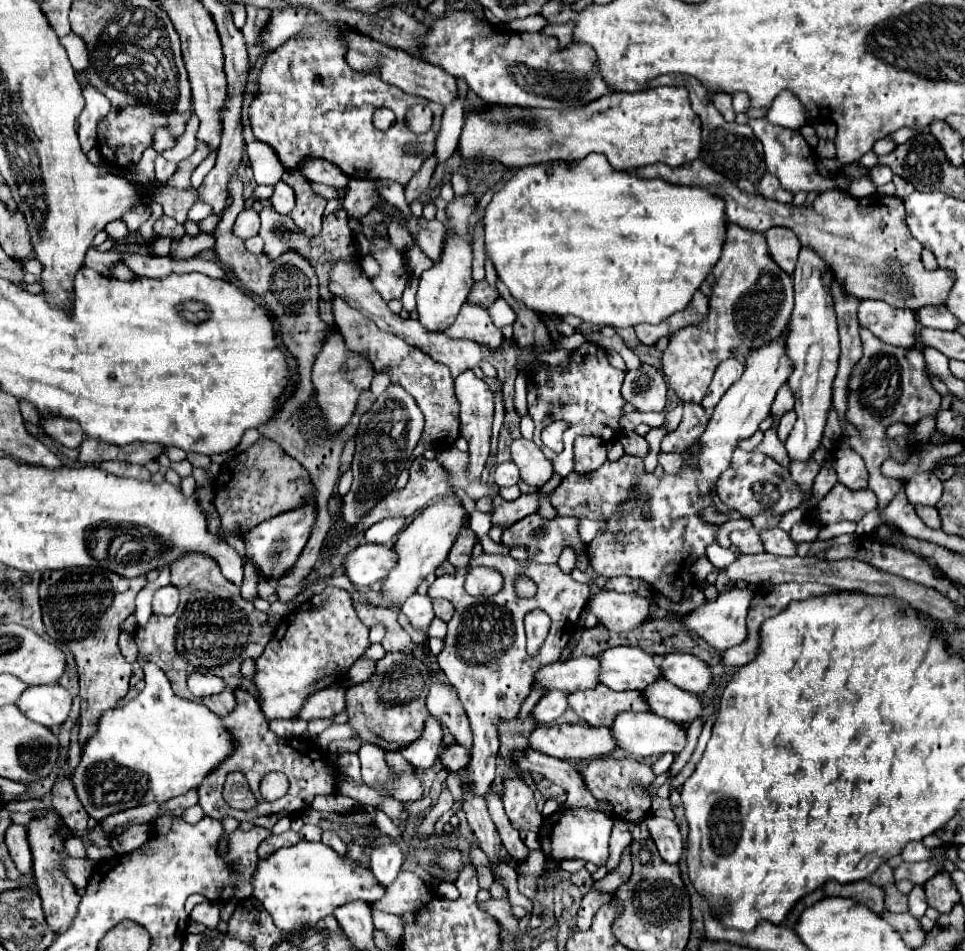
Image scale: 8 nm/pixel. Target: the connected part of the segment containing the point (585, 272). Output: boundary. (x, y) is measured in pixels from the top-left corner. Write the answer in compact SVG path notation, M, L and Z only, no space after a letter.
M591 153L581 161L565 163L553 161L545 165L529 165L525 169L517 169L509 181L491 197L489 205L485 207L485 249L501 281L507 285L511 295L517 301L523 301L529 309L537 313L555 313L555 315L575 315L585 323L593 323L599 327L611 325L615 329L635 327L639 323L657 325L665 321L669 315L685 311L689 307L695 291L701 287L705 277L717 265L723 245L725 245L725 231L727 231L727 217L725 217L725 201L717 195L707 193L701 187L685 187L685 185L671 185L663 179L639 179L627 171L615 171L607 159L599 153Z

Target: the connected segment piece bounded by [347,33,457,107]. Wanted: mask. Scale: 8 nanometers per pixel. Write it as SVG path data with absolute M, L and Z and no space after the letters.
M353 33L347 37L349 41L349 51L347 51L347 63L357 69L357 71L373 71L379 69L381 79L385 83L391 83L395 87L399 87L401 91L409 93L409 95L417 95L417 97L425 97L433 103L439 103L443 107L449 107L455 99L457 99L457 81L453 75L445 73L441 67L429 65L401 49L393 49L387 47L363 33Z

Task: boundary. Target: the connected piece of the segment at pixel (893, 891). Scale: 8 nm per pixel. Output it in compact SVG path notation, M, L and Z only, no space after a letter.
M895 885L885 887L885 905L893 913L907 911L907 895L903 895Z

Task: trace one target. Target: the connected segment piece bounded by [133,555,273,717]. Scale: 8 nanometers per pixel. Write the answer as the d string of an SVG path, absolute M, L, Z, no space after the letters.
M185 555L185 557L177 559L171 565L171 585L177 587L179 595L181 595L177 611L171 617L151 617L145 627L137 627L133 631L135 643L139 647L139 659L157 663L165 671L167 679L171 681L175 695L185 697L185 699L193 699L193 695L187 689L187 677L193 671L201 671L201 673L209 673L209 675L221 677L225 681L225 689L219 695L205 697L201 701L215 715L225 717L235 707L235 691L241 685L241 671L239 671L241 663L245 659L249 659L249 657L257 659L263 653L265 645L269 643L269 639L273 635L273 631L271 631L271 627L267 623L267 613L257 611L251 601L245 601L241 597L241 593L239 593L239 587L229 583L221 575L221 569L217 569L217 563L213 559L207 559L205 555Z

